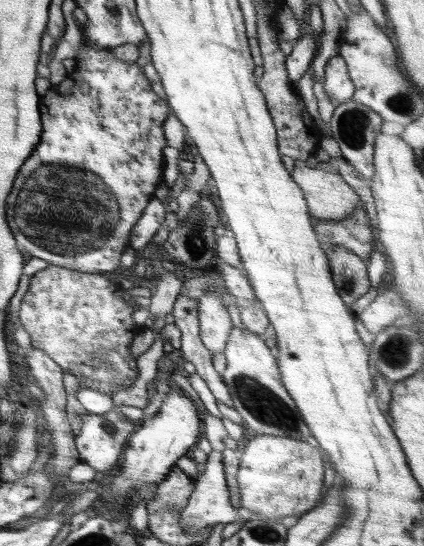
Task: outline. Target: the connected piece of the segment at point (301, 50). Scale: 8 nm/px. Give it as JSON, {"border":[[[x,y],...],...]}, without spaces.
{"border":[[[306,28],[298,40],[293,43],[291,53],[286,56],[284,63],[287,77],[289,77],[289,82],[297,95],[299,94],[299,80],[305,72],[311,71],[311,63],[320,48],[323,33],[324,31],[315,33],[315,31]]]}

